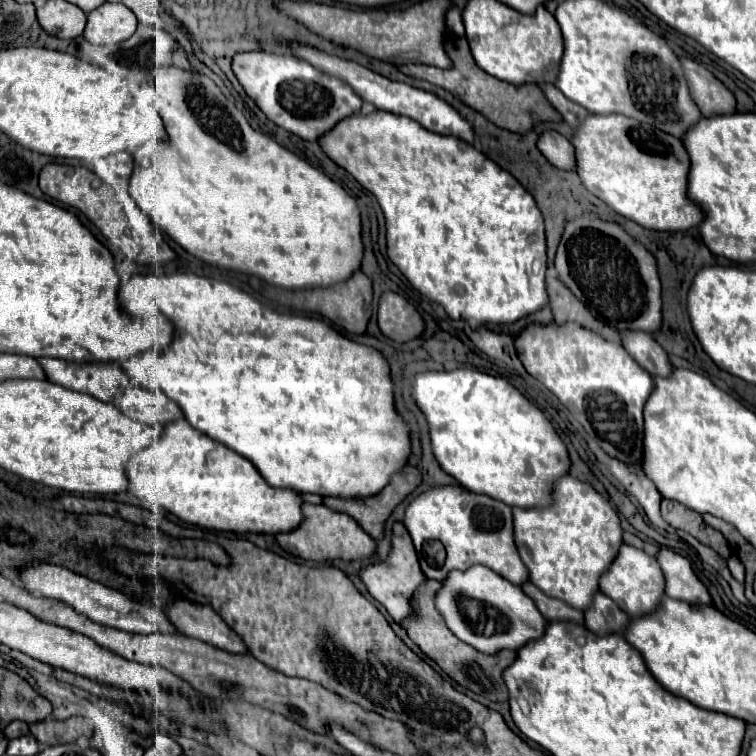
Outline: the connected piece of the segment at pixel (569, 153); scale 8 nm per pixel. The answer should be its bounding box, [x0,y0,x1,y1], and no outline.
[537,130,573,170]

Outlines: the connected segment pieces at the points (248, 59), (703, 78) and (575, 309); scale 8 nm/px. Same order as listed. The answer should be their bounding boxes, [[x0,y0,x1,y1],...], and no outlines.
[[233,52,363,142],[681,58,735,116],[547,278,597,330]]

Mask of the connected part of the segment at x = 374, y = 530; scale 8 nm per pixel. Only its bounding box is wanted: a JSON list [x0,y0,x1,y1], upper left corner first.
[323,466,421,538]

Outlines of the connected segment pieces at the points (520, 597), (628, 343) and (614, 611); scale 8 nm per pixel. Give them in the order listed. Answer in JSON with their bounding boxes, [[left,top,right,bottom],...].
[[435,566,547,654],[625,332,673,378],[583,592,629,634]]

